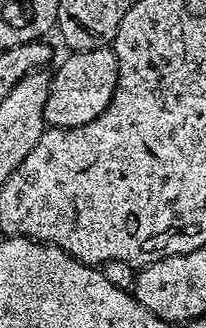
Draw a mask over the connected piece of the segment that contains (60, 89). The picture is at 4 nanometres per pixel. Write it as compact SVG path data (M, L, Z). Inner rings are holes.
M111 46L74 51L69 59L51 76L46 97L44 121L48 127L77 127L94 121L110 105L110 97L116 88L118 61Z

